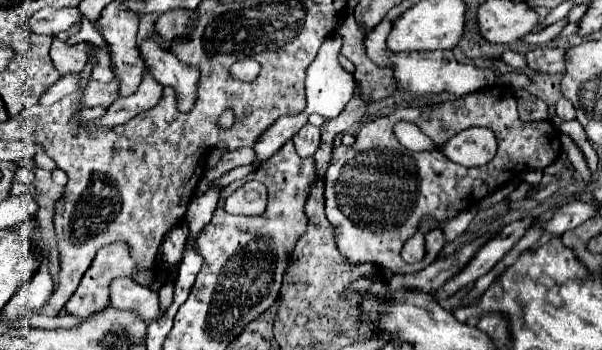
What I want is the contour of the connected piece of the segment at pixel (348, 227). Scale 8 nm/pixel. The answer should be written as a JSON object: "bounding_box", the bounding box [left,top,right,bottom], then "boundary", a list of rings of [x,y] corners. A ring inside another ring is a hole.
{"bounding_box":[325,87,561,273],"boundary":[[[485,87],[485,89],[477,91],[477,93],[471,93],[471,95],[461,97],[461,99],[443,101],[443,103],[437,103],[437,105],[431,105],[431,107],[419,107],[419,109],[397,109],[395,113],[391,113],[391,115],[387,115],[387,117],[379,117],[379,119],[375,119],[375,121],[365,123],[365,125],[361,127],[361,131],[359,131],[359,135],[357,135],[357,139],[355,139],[355,143],[353,143],[351,147],[339,145],[339,147],[335,147],[335,149],[333,149],[333,153],[331,153],[331,161],[329,161],[329,167],[327,167],[327,171],[325,171],[325,213],[327,213],[329,223],[331,223],[331,225],[333,225],[333,229],[335,229],[335,243],[337,243],[337,249],[339,249],[339,253],[341,253],[349,263],[353,263],[353,265],[355,265],[355,263],[375,263],[375,265],[383,265],[383,267],[391,269],[393,273],[415,273],[415,271],[425,269],[429,263],[433,263],[433,261],[437,259],[439,251],[443,249],[443,245],[447,243],[447,241],[445,241],[445,235],[443,235],[443,229],[441,229],[441,227],[433,229],[431,233],[427,233],[427,235],[425,235],[425,257],[423,257],[419,263],[415,263],[415,265],[405,265],[405,261],[403,261],[403,257],[401,257],[401,249],[403,249],[405,241],[407,241],[407,239],[411,239],[411,237],[415,235],[415,231],[417,231],[419,221],[421,221],[421,217],[423,217],[423,215],[433,215],[433,217],[443,225],[443,223],[451,221],[453,217],[457,217],[463,209],[467,209],[467,207],[475,207],[473,203],[479,203],[481,199],[485,199],[487,195],[491,195],[493,191],[497,191],[501,185],[505,185],[507,181],[511,181],[511,179],[515,177],[515,175],[511,175],[511,171],[523,171],[523,169],[545,169],[545,167],[547,167],[547,165],[551,165],[559,155],[561,155],[561,135],[557,135],[555,127],[553,127],[549,121],[523,123],[523,121],[519,119],[519,115],[517,115],[517,101],[515,101],[515,97],[513,97],[513,95],[507,95],[507,89],[505,89],[503,99],[497,99],[497,87]],[[399,121],[407,121],[407,123],[417,125],[417,127],[419,127],[419,129],[421,129],[421,131],[423,131],[423,133],[425,133],[425,135],[435,143],[435,149],[433,149],[433,151],[421,151],[421,153],[403,151],[403,145],[397,141],[397,137],[395,137],[395,133],[393,133],[393,125],[395,125],[395,123],[399,123]],[[467,127],[487,127],[487,129],[491,129],[491,131],[495,133],[499,149],[497,149],[497,155],[495,155],[487,165],[481,165],[481,167],[463,167],[463,165],[453,163],[451,159],[447,159],[447,157],[445,157],[445,153],[443,153],[443,145],[445,145],[453,135],[457,135],[459,131],[463,131],[463,129],[467,129]]]}

